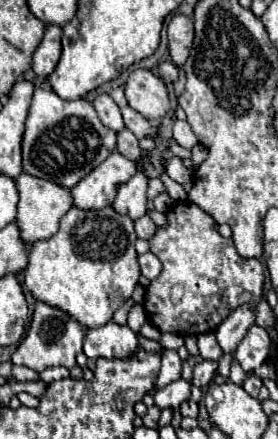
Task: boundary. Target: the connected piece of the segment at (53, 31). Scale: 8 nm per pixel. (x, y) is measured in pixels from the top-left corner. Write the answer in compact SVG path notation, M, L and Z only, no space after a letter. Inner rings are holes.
M55 24L47 26L47 32L39 44L39 48L33 54L33 72L37 76L49 76L61 56L61 28Z

